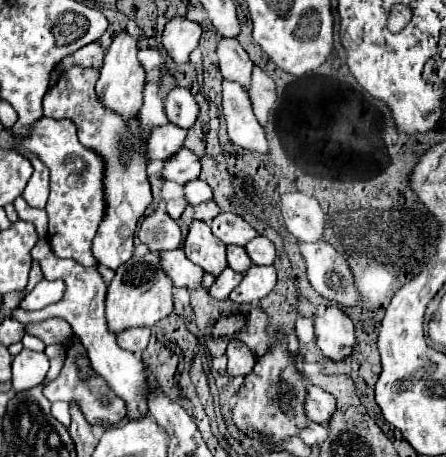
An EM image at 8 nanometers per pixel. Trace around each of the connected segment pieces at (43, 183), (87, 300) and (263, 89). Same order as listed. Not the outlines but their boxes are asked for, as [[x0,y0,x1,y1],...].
[[21,151,49,209],[13,239,149,419],[249,67,275,125]]

